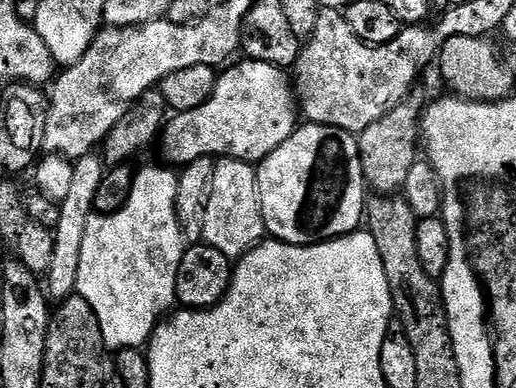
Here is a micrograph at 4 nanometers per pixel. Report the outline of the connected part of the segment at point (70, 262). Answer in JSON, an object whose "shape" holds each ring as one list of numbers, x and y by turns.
{"shape":[[97,153,84,155,75,161,71,189,68,190,68,198,64,198,60,202,59,222,53,229,54,253,50,270,44,276,44,288,51,301,61,302,68,299,69,296,75,295,80,270,80,246,84,246,86,221,92,215,94,200,105,179,105,173,105,163]]}

